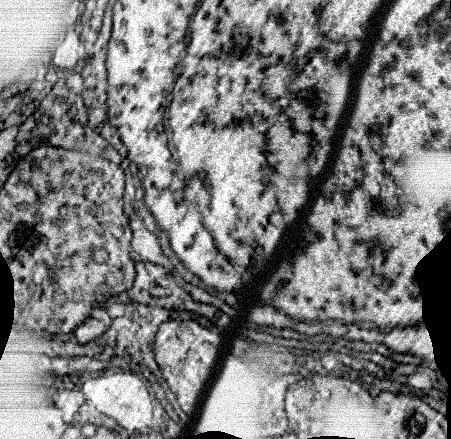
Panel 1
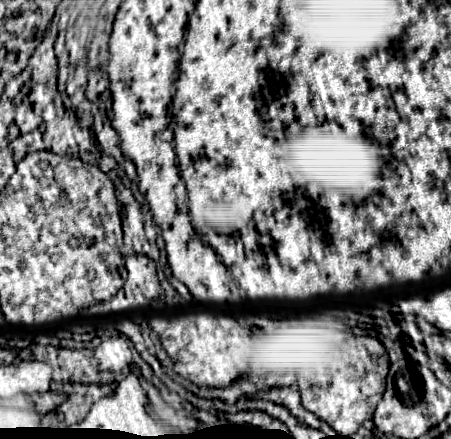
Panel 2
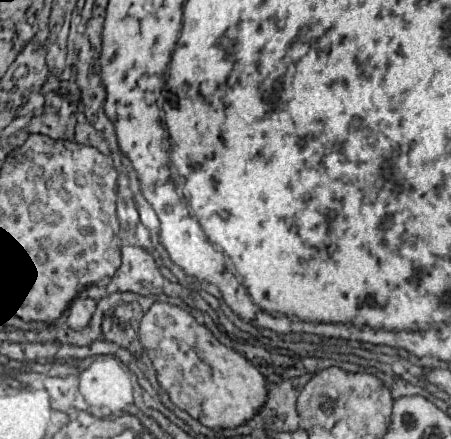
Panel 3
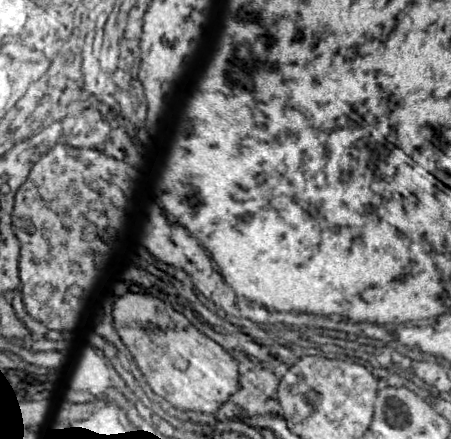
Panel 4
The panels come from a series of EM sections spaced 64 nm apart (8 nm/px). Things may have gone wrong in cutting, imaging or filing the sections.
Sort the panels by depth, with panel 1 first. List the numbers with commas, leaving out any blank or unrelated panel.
1, 3, 4, 2

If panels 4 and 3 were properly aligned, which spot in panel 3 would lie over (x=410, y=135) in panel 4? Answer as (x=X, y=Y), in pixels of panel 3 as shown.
(x=425, y=141)

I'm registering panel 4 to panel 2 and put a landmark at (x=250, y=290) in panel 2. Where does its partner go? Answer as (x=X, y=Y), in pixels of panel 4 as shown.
(x=221, y=251)

